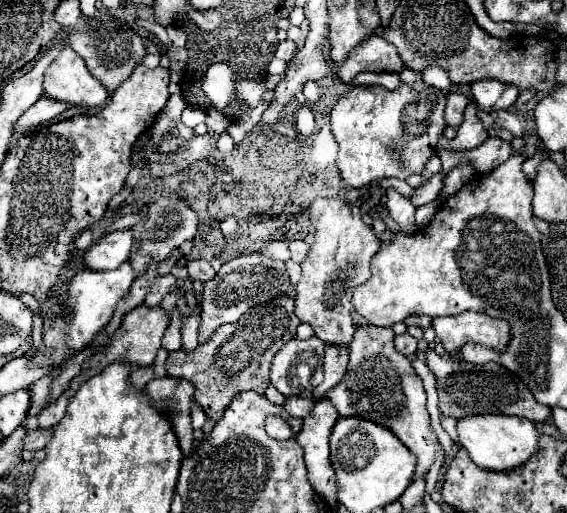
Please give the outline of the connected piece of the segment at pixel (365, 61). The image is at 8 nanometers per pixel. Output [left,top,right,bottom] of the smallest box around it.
[340,34,404,84]

